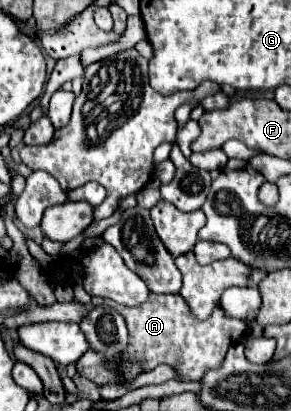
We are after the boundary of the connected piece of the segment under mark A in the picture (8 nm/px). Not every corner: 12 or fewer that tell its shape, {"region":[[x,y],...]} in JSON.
{"region":[[181,295],[137,307],[103,297],[147,371],[169,363],[183,381],[219,369],[247,323],[219,307],[197,321]]}

